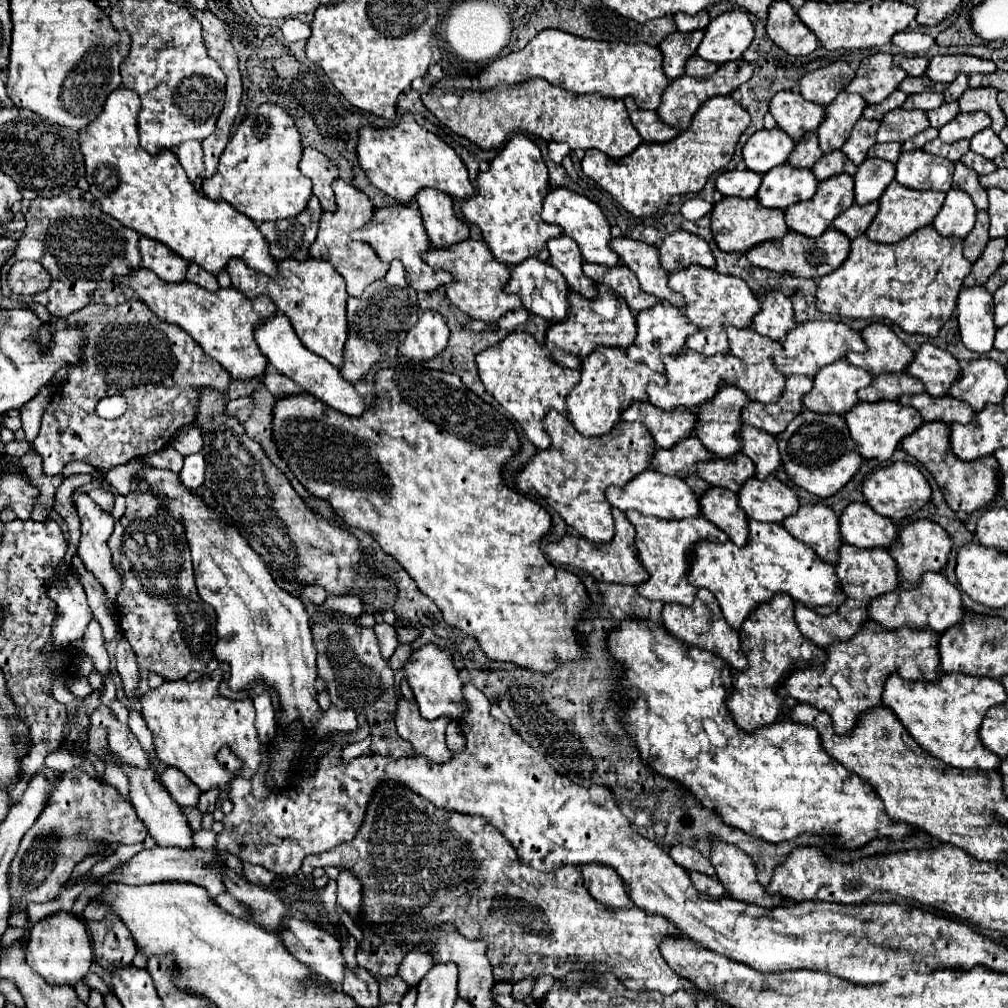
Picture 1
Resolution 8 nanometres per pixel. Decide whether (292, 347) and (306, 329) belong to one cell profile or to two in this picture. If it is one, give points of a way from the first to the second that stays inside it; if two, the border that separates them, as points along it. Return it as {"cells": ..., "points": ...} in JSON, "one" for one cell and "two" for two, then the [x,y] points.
{"cells":"two","points":[[277,312],[288,317],[296,336],[299,337],[301,343],[309,351],[316,353],[319,357],[323,357],[331,365],[340,369]]}

